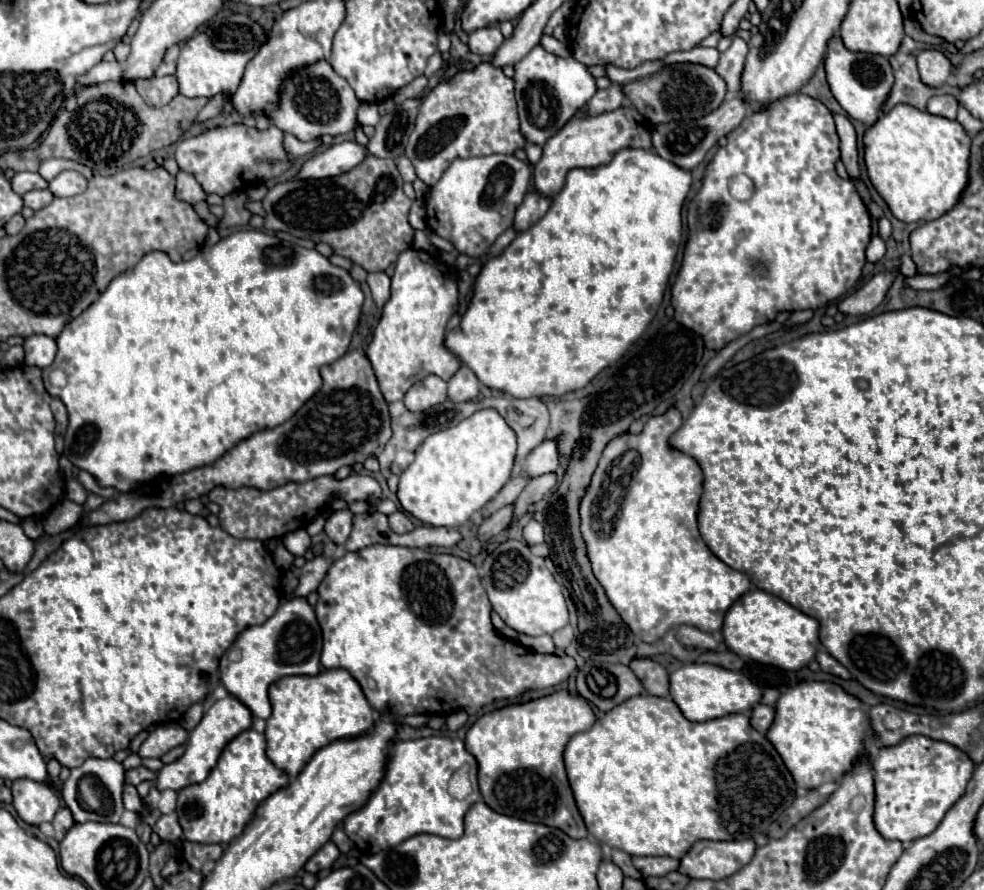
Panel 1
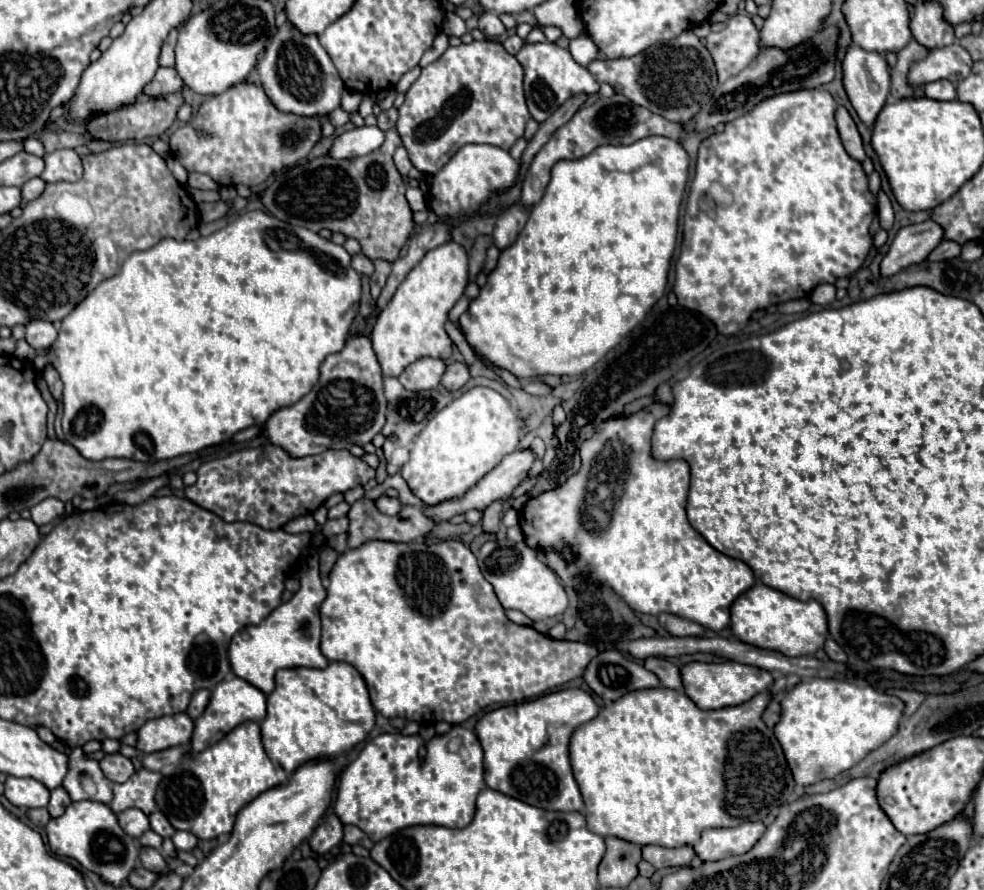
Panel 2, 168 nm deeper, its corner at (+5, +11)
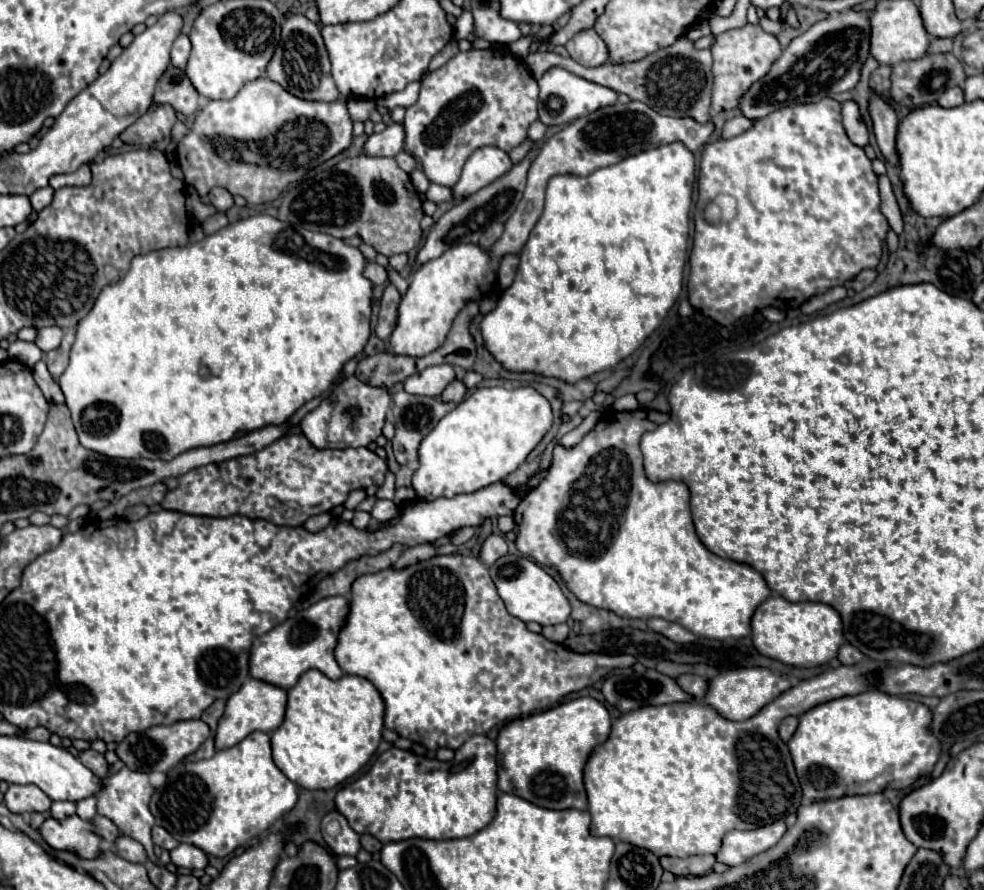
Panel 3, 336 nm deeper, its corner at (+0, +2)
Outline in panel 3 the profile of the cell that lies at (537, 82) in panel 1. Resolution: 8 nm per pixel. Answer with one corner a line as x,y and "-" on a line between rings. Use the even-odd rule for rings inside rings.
550,68
538,80
538,86
540,86
538,114
540,114
540,120
546,126
560,126
560,124
572,122
572,120
576,120
580,116
592,114
598,108
612,106
618,100
618,94
614,90
608,90
606,86
594,84
594,82
588,82
588,80
584,80
580,76
574,76
568,70
562,70
562,68

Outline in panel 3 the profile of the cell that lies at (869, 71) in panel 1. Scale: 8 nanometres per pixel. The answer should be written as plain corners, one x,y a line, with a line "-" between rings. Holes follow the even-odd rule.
872,94
870,98
870,116
874,124
874,134
878,140
878,148
884,154
884,158
898,166
898,152
896,152
896,134
898,134
898,116
892,110
888,102
884,102
878,94

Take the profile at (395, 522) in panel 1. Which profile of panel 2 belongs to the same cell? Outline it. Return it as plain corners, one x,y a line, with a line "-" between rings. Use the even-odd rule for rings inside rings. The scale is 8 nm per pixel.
387,495
379,497
379,499
375,501
375,505
377,505
377,509
379,509
383,515
391,515
391,517
393,517
395,513
399,513
399,509
403,507
397,497
387,497

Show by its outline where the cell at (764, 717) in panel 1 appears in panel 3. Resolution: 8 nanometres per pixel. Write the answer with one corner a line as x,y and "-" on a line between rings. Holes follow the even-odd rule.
796,716
784,718
782,724
780,724
780,738
782,738
784,742
788,742
788,740
792,738
792,734
796,732
796,728
798,728
798,718
796,718

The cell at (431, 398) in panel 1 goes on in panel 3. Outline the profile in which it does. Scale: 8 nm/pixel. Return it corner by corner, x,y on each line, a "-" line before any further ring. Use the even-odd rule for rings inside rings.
428,366
404,382
404,390
416,396
440,396
442,390
454,380
452,366

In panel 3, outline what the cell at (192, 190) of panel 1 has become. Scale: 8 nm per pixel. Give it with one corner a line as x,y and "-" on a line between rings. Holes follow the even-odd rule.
214,188
210,192
210,202
212,206
218,210
218,212
226,212
228,208
232,208
234,200
232,200
232,194
226,190
226,188

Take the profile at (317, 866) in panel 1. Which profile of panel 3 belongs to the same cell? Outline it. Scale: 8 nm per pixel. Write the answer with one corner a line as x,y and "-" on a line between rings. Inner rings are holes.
330,812
321,822
321,831
326,844
338,856
356,856
360,850
360,834
354,832
348,820
340,812

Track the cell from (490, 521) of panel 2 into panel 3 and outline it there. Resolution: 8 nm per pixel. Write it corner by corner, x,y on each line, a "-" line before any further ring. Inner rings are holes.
490,534
490,536
484,540
478,558
480,558
486,566
492,566
492,562
496,562
496,558
502,558
502,556
506,554
506,550
508,550
508,546
506,546
504,536
500,536
500,534

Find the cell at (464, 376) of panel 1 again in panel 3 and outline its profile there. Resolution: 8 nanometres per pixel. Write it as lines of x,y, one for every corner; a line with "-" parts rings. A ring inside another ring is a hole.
454,380
446,386
446,390
440,394
440,398
442,398
442,402
458,404
458,402
464,400
464,394
466,394
466,386
460,380

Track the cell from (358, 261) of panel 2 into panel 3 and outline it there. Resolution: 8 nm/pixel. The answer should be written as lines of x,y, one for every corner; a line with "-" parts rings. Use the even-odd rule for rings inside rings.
366,264
366,270
364,270
364,276
372,282
372,284
384,284
388,280
388,274
386,270
380,266
380,264

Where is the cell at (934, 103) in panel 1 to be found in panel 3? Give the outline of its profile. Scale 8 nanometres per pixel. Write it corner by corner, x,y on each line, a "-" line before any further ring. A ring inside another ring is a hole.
954,86
954,88
944,90
944,94
938,98
938,104
944,106
944,108
954,108
954,106
964,104
964,92
962,92
962,88

